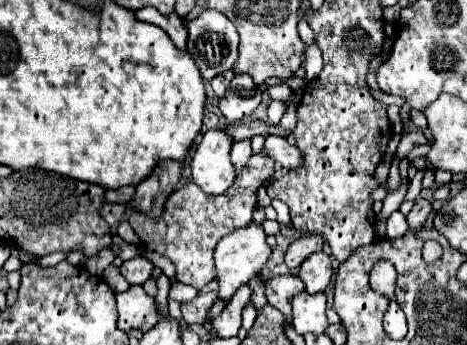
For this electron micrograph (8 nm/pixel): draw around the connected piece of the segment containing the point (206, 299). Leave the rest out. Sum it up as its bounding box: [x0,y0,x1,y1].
[182,292,216,324]

